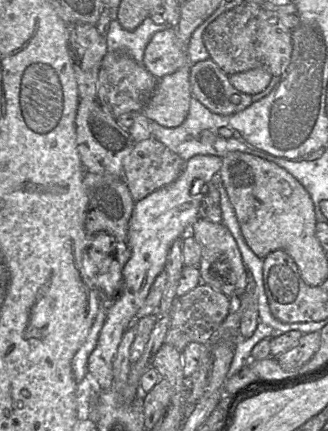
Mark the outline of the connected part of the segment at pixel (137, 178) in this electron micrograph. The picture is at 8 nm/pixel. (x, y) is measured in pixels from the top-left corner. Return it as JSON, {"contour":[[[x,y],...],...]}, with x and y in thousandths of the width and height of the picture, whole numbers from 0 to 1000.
{"contour":[[[473,320],[412,329],[378,369],[375,415],[412,469],[530,422],[564,374]]]}

